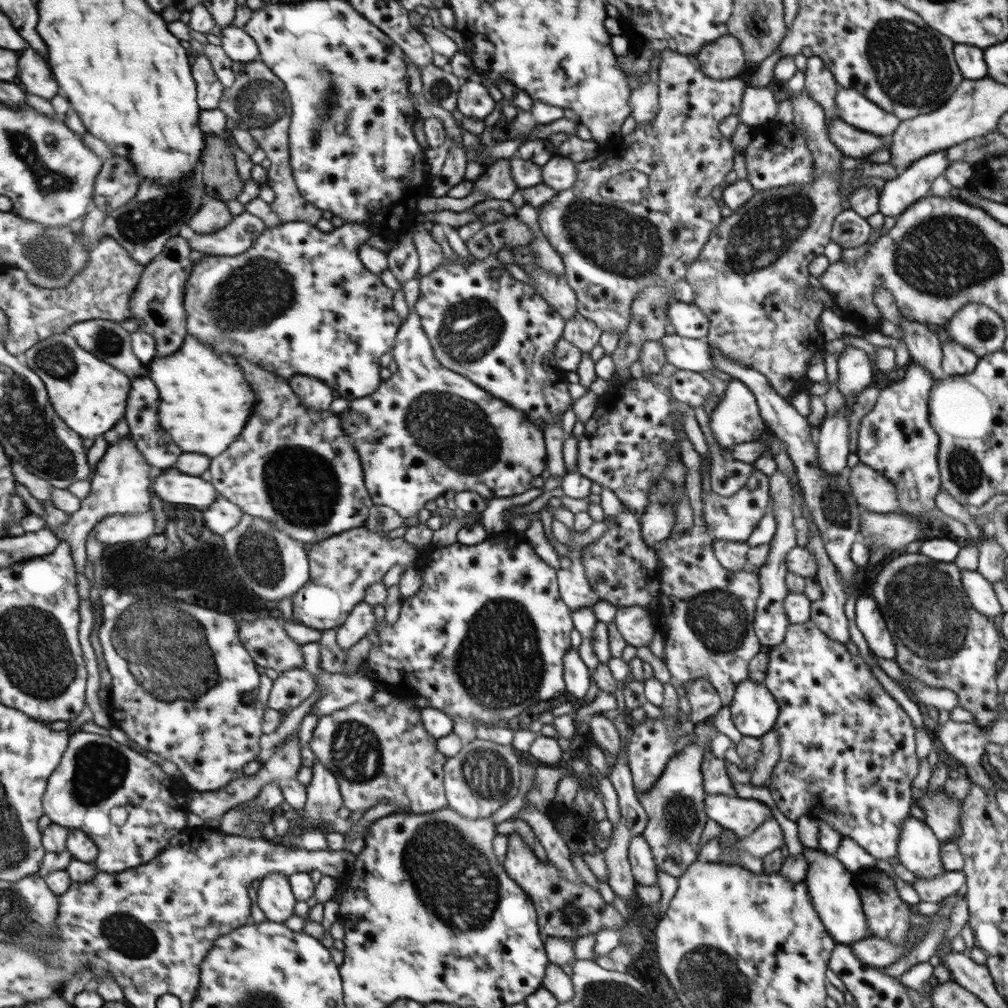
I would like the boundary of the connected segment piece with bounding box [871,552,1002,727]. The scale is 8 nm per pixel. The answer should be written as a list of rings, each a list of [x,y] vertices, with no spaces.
[[[896,553],[893,557],[887,559],[882,564],[881,571],[875,576],[874,582],[871,583],[872,598],[876,600],[878,609],[883,613],[888,624],[887,629],[892,633],[896,645],[896,662],[899,667],[910,675],[920,679],[922,683],[934,688],[946,688],[952,690],[958,696],[958,706],[968,710],[974,716],[974,724],[979,727],[992,724],[998,718],[998,688],[996,688],[996,668],[998,668],[998,658],[1002,656],[1002,640],[1000,640],[1000,632],[996,630],[994,622],[983,613],[977,612],[975,606],[971,604],[971,597],[968,591],[963,587],[963,570],[959,565],[954,563],[944,563],[943,561],[932,560],[931,557],[924,556],[922,553],[908,554]]]

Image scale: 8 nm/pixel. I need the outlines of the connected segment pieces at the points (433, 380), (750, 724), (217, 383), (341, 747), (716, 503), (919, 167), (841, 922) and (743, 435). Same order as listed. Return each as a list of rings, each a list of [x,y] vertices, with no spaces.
[[[410,310],[408,317],[404,319],[404,324],[400,327],[395,340],[395,346],[390,353],[393,355],[394,362],[398,365],[397,372],[392,373],[390,378],[383,380],[374,394],[350,400],[348,408],[340,413],[340,416],[344,419],[345,428],[350,433],[352,440],[354,440],[354,445],[362,460],[365,488],[368,488],[368,492],[371,493],[372,501],[376,505],[392,508],[398,515],[406,519],[410,518],[410,516],[416,516],[428,501],[435,501],[435,499],[444,496],[448,492],[458,493],[470,490],[480,494],[486,501],[494,498],[513,497],[526,492],[528,486],[532,484],[532,480],[536,476],[540,476],[542,470],[546,468],[546,458],[548,458],[549,454],[546,454],[547,446],[544,446],[542,428],[531,417],[524,414],[520,409],[515,409],[512,405],[505,403],[504,400],[498,400],[498,398],[492,400],[492,396],[486,390],[478,388],[479,385],[469,377],[464,376],[463,373],[442,366],[434,356],[428,335],[424,334],[420,315],[414,310]]]
[[[751,678],[740,683],[729,706],[731,719],[743,736],[761,738],[779,718],[779,701],[766,684]]]
[[[188,334],[178,352],[156,357],[149,365],[154,382],[162,390],[162,426],[176,438],[176,444],[184,452],[202,452],[213,460],[226,452],[226,448],[242,434],[256,404],[254,390],[244,370],[238,364],[228,364],[210,345],[192,334]]]
[[[396,698],[386,706],[375,706],[371,699],[364,703],[356,702],[330,716],[323,716],[310,747],[316,760],[328,765],[339,776],[345,806],[350,812],[366,812],[384,799],[396,805],[394,813],[429,813],[447,806],[446,786],[443,784],[447,756],[439,752],[438,740],[426,731],[418,707],[412,707]]]
[[[755,468],[743,488],[732,496],[719,496],[713,491],[702,493],[703,518],[706,520],[707,532],[710,533],[713,542],[724,540],[747,543],[752,532],[758,527],[760,519],[766,515],[770,500],[770,478]]]
[[[948,149],[932,151],[930,155],[924,156],[918,162],[912,163],[912,166],[900,171],[896,178],[887,180],[879,195],[879,211],[884,216],[897,218],[916,200],[926,197],[929,194],[932,183],[938,176],[944,174],[950,164],[946,155],[948,155]]]
[[[819,848],[803,853],[808,861],[805,874],[807,887],[810,889],[815,908],[820,919],[827,925],[828,932],[842,945],[849,947],[871,936],[870,925],[864,908],[864,898],[855,884],[854,874],[834,855],[828,855]]]
[[[733,378],[728,382],[724,396],[708,410],[708,413],[712,433],[724,452],[730,452],[738,443],[758,440],[766,428],[766,422],[759,412],[757,398],[752,394],[751,388],[738,379]]]

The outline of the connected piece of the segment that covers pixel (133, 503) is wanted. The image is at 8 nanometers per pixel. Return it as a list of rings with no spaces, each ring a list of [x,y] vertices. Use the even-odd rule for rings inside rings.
[[[132,434],[116,443],[109,444],[103,459],[99,462],[92,482],[93,490],[87,499],[83,500],[83,508],[72,515],[72,520],[64,527],[60,527],[57,536],[68,541],[73,547],[76,562],[78,593],[80,598],[90,598],[91,584],[85,576],[84,570],[88,566],[89,549],[87,543],[89,536],[96,527],[103,523],[110,515],[116,514],[143,514],[152,509],[152,487],[155,466],[148,461],[139,444]]]

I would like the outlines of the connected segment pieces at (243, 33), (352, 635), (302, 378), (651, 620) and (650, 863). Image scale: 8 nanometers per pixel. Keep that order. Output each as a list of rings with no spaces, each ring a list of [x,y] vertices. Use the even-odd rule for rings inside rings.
[[[238,26],[225,28],[220,42],[228,56],[235,62],[252,63],[260,60],[261,49],[256,37],[244,28]]]
[[[364,601],[357,603],[350,612],[348,620],[340,627],[338,643],[346,649],[352,648],[356,642],[373,630],[376,622],[374,608]]]
[[[300,373],[291,380],[295,391],[303,397],[303,404],[306,407],[319,411],[327,411],[332,408],[334,402],[335,389],[328,386],[328,383],[312,375]]]
[[[628,606],[618,607],[613,622],[616,623],[626,643],[635,647],[648,647],[648,644],[654,640],[654,633],[657,632],[655,620],[656,615],[644,608]]]
[[[642,836],[630,839],[628,845],[628,860],[636,884],[656,885],[658,884],[657,868],[654,857],[650,851],[650,845]]]

